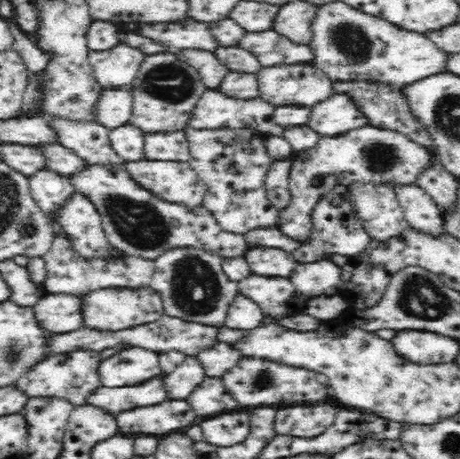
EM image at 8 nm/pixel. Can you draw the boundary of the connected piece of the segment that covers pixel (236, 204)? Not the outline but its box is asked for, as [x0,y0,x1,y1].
[185,128,281,235]

